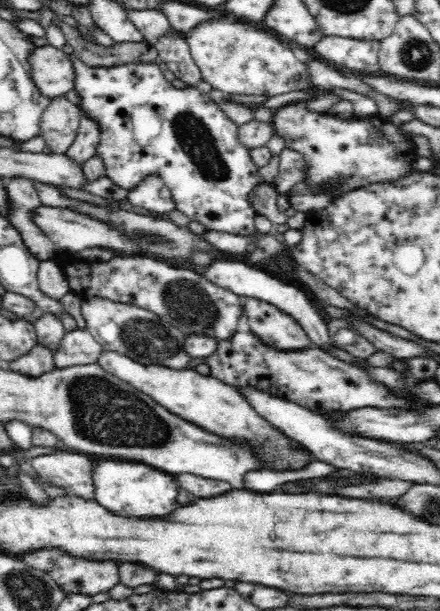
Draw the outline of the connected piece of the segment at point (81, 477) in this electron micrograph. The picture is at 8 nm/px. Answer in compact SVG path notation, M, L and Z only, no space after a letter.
M54 452L39 455L30 459L31 467L35 469L48 484L67 489L85 499L94 499L92 480L93 456L80 452Z

